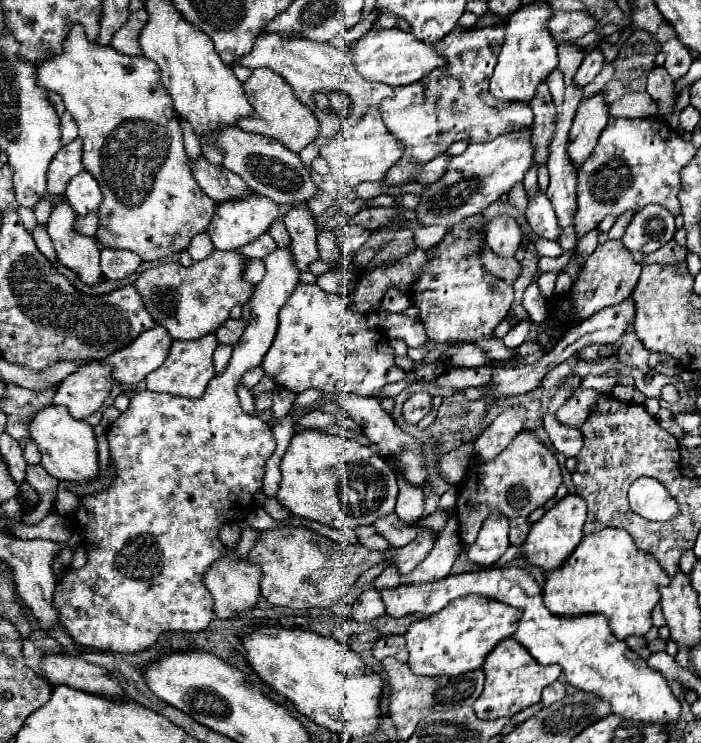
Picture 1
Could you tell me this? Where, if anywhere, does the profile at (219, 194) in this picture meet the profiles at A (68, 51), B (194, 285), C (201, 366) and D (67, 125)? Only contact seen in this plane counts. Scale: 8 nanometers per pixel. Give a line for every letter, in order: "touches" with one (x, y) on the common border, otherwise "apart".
A: touches (198, 184)
B: apart
C: apart
D: apart

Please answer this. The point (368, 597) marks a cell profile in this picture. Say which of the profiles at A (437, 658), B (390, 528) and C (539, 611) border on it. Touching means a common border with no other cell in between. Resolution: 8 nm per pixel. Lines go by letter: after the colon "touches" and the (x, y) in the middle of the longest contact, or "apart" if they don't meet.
A: apart
B: apart
C: touches (382, 601)

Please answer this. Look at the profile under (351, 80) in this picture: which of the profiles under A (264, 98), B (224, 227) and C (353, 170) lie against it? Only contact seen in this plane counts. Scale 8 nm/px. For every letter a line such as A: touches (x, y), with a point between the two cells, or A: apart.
A: touches (294, 93)
B: apart
C: touches (362, 114)

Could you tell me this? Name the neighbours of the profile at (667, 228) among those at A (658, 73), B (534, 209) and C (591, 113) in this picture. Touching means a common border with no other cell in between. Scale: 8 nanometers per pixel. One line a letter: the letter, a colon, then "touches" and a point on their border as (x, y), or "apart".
A: apart
B: apart
C: apart

